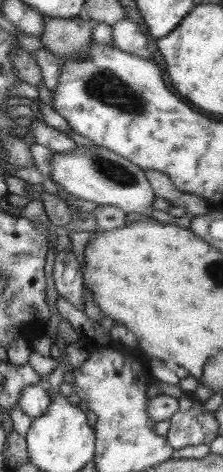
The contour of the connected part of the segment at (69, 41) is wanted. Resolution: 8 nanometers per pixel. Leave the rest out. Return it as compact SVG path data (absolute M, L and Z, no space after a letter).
M43 16L43 30L39 34L41 46L51 54L61 59L71 58L74 56L86 57L86 48L91 42L91 30L93 24L81 18L52 18Z

